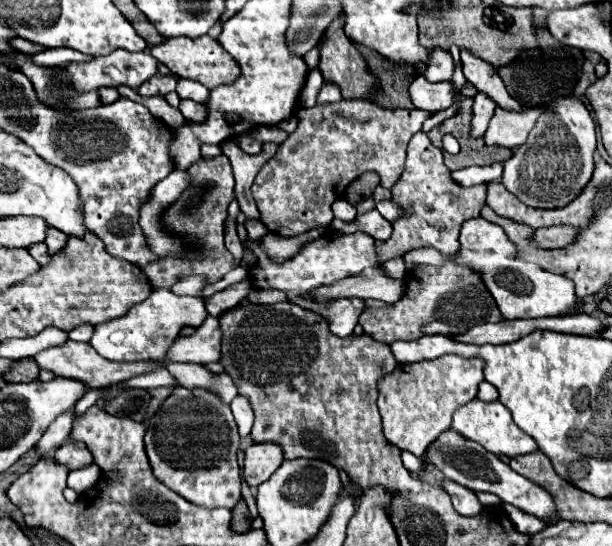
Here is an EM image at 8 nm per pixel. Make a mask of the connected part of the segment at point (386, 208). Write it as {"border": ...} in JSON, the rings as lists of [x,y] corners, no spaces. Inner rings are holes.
{"border":[[[390,199],[388,201],[380,201],[380,213],[384,215],[384,218],[390,222],[393,222],[396,217],[402,217],[406,213],[406,209],[402,209],[400,205],[392,203]]]}

